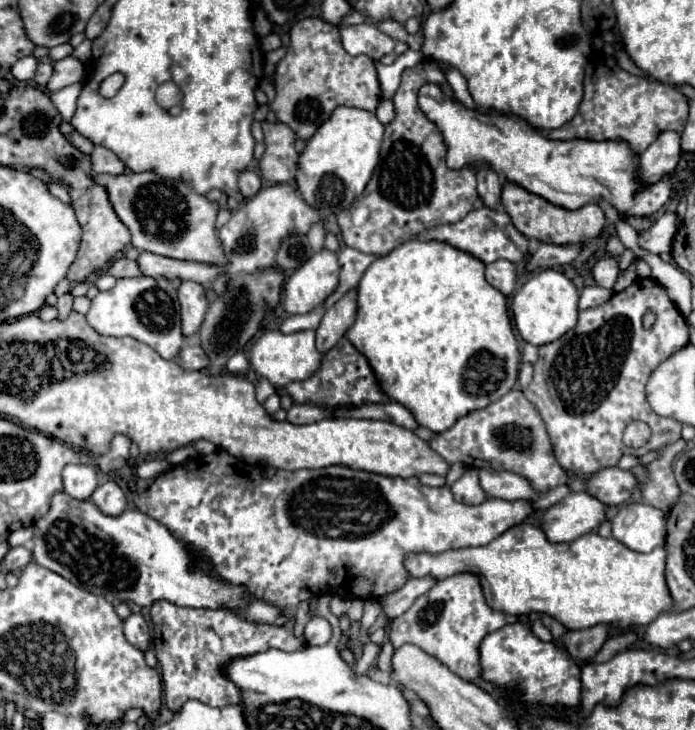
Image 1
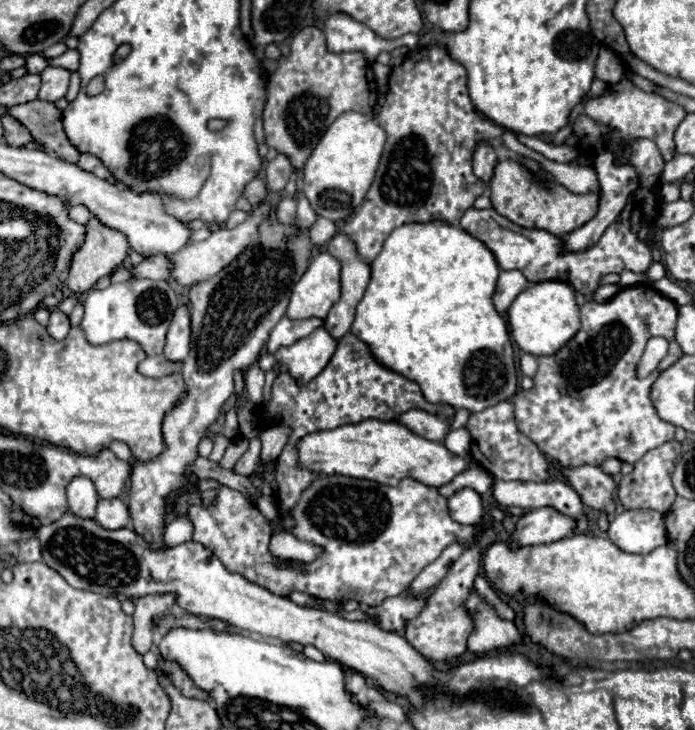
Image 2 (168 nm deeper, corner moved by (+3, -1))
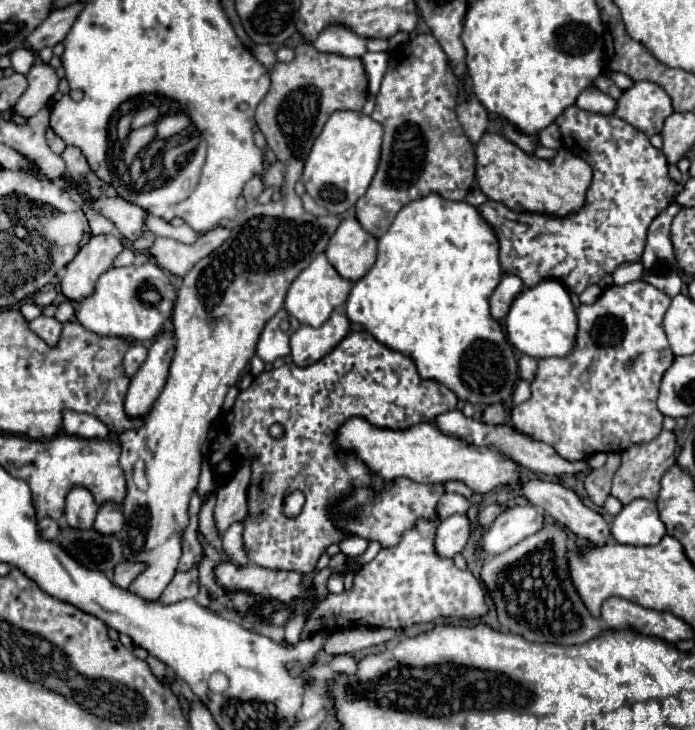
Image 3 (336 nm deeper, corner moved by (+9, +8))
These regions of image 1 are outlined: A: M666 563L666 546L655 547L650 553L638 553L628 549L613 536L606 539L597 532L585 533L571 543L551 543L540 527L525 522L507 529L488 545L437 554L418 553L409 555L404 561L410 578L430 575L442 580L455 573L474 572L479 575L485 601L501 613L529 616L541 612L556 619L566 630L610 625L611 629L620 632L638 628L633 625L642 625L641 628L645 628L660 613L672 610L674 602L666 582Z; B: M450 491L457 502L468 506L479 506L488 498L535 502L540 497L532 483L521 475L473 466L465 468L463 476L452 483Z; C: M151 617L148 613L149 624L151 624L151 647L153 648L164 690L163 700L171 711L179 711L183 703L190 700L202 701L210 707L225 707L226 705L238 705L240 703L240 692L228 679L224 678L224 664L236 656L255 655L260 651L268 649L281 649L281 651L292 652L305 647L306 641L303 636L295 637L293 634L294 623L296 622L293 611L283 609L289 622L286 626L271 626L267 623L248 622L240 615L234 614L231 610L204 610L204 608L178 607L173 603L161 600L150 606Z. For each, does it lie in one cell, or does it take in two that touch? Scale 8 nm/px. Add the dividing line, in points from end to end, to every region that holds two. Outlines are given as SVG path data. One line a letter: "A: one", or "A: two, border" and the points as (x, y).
A: one
B: two, border (478, 469), (479, 484), (488, 497)
C: one

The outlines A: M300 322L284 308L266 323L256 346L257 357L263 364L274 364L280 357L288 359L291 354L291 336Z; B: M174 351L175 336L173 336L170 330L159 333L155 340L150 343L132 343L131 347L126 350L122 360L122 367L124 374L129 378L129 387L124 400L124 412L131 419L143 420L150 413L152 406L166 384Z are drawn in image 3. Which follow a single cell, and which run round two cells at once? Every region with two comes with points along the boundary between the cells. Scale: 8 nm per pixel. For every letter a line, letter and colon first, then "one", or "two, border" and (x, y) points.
A: one
B: two, border (148, 343), (146, 358), (130, 378)

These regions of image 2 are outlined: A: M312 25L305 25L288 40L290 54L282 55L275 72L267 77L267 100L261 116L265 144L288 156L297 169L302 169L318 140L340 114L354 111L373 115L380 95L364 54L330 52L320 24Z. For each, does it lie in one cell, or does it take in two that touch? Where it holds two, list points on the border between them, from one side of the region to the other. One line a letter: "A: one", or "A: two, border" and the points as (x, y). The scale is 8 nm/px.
A: one

